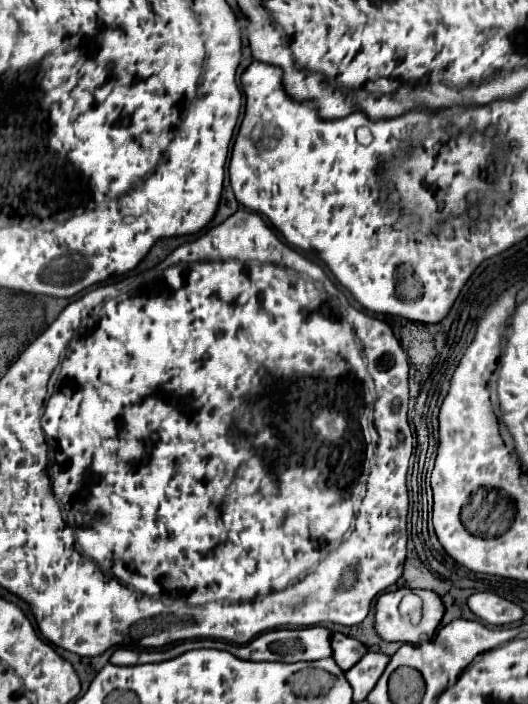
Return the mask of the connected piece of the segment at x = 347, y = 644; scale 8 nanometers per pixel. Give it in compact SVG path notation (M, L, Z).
M334 634L332 638L330 638L330 644L332 644L332 658L334 658L334 662L346 672L346 670L350 670L368 650L366 650L366 646L364 644L360 644L360 642L356 642L354 638L348 638L348 636L344 636L344 634Z

